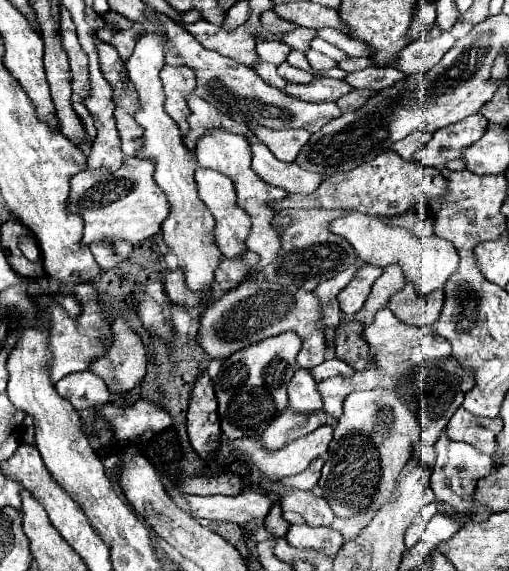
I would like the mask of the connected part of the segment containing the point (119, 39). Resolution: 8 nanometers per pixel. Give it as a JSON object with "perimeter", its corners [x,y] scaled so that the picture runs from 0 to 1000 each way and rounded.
{"perimeter":[[[265,40],[250,54],[238,54],[238,51],[191,51],[187,61],[191,61],[194,72],[222,79],[230,86],[230,93],[242,96],[242,103],[250,103],[250,100],[257,100],[257,86],[265,82],[265,65],[273,61],[273,44]]]}

